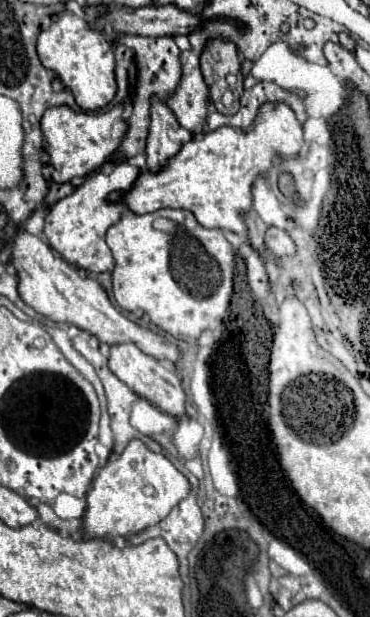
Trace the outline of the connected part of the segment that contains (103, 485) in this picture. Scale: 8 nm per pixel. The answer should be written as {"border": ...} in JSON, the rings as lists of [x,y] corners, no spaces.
{"border":[[[132,439],[126,449],[112,457],[92,481],[92,489],[86,497],[88,507],[84,513],[84,529],[90,539],[128,537],[130,533],[144,531],[146,527],[160,523],[172,507],[190,493],[190,489],[188,479],[166,455],[150,451],[140,439]]]}

